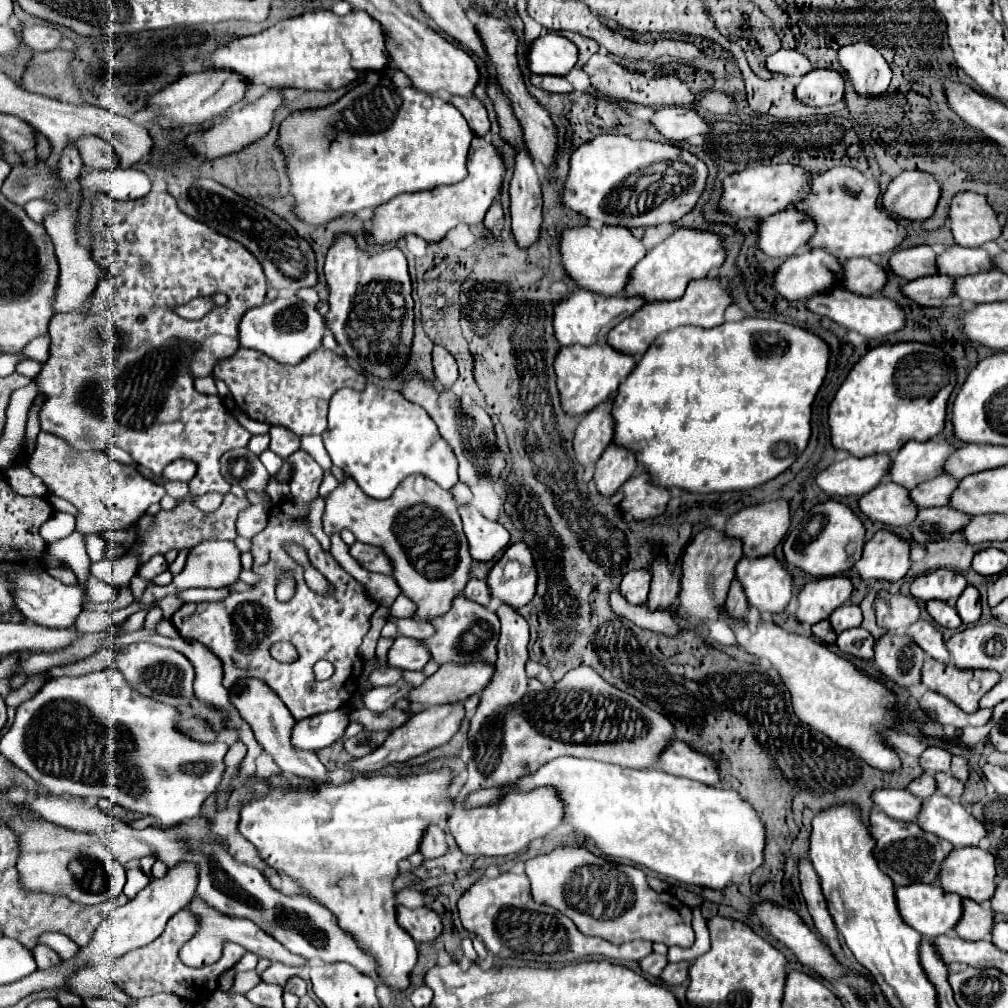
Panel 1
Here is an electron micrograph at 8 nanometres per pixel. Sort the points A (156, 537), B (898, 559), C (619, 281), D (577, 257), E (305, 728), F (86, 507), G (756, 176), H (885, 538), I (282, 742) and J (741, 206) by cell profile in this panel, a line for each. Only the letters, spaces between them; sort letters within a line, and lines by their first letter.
A
B H
C D
E
F
G J
I

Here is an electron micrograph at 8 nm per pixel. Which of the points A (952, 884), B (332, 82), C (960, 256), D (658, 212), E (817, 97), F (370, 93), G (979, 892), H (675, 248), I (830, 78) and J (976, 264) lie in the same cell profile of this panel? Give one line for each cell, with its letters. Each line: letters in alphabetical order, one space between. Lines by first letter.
A G
B
C J
D
E I
F
H

